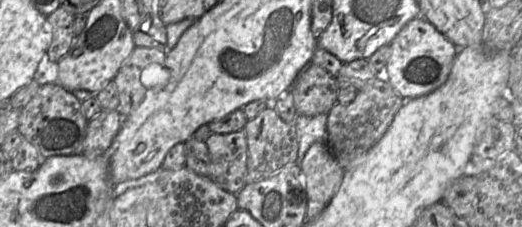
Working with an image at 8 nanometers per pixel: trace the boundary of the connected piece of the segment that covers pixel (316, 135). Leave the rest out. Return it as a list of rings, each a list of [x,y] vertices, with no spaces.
[[[319,114],[308,117],[298,115],[295,120],[295,127],[299,142],[297,164],[302,164],[306,152],[310,146],[319,141],[326,141],[327,139],[327,119],[328,114]]]

